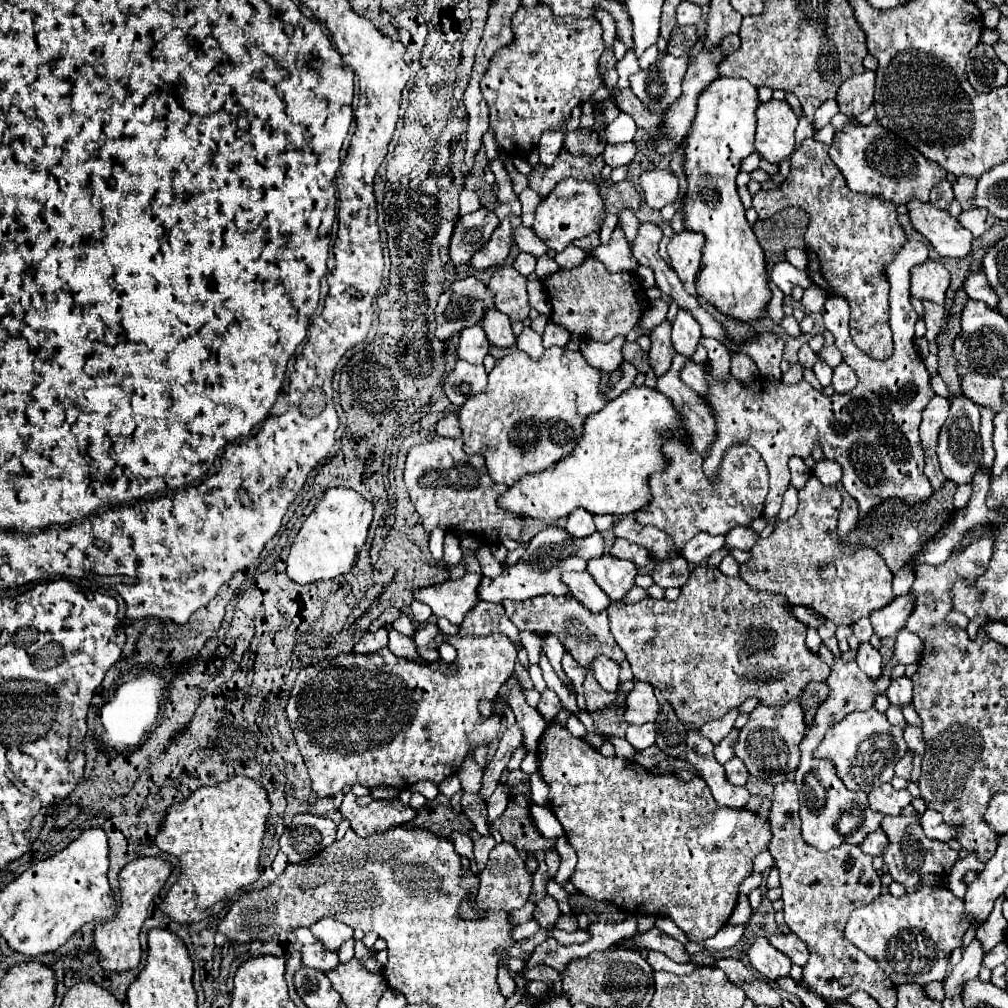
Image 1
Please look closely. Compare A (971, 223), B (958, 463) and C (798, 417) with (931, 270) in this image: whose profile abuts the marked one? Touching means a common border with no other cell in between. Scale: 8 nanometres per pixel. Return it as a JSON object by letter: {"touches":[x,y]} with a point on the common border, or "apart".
{"A":"apart","B":"apart","C":{"touches":[910,275]}}

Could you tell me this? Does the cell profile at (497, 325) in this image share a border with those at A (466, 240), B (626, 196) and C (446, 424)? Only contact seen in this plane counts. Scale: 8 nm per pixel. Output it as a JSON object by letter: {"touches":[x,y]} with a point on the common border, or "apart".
{"A":"apart","B":"apart","C":"apart"}

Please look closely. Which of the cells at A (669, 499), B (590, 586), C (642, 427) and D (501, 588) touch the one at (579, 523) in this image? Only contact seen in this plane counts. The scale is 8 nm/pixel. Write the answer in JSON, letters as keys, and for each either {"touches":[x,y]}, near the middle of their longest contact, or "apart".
{"A":"apart","B":"apart","C":{"touches":[581,508]},"D":{"touches":[575,537]}}

